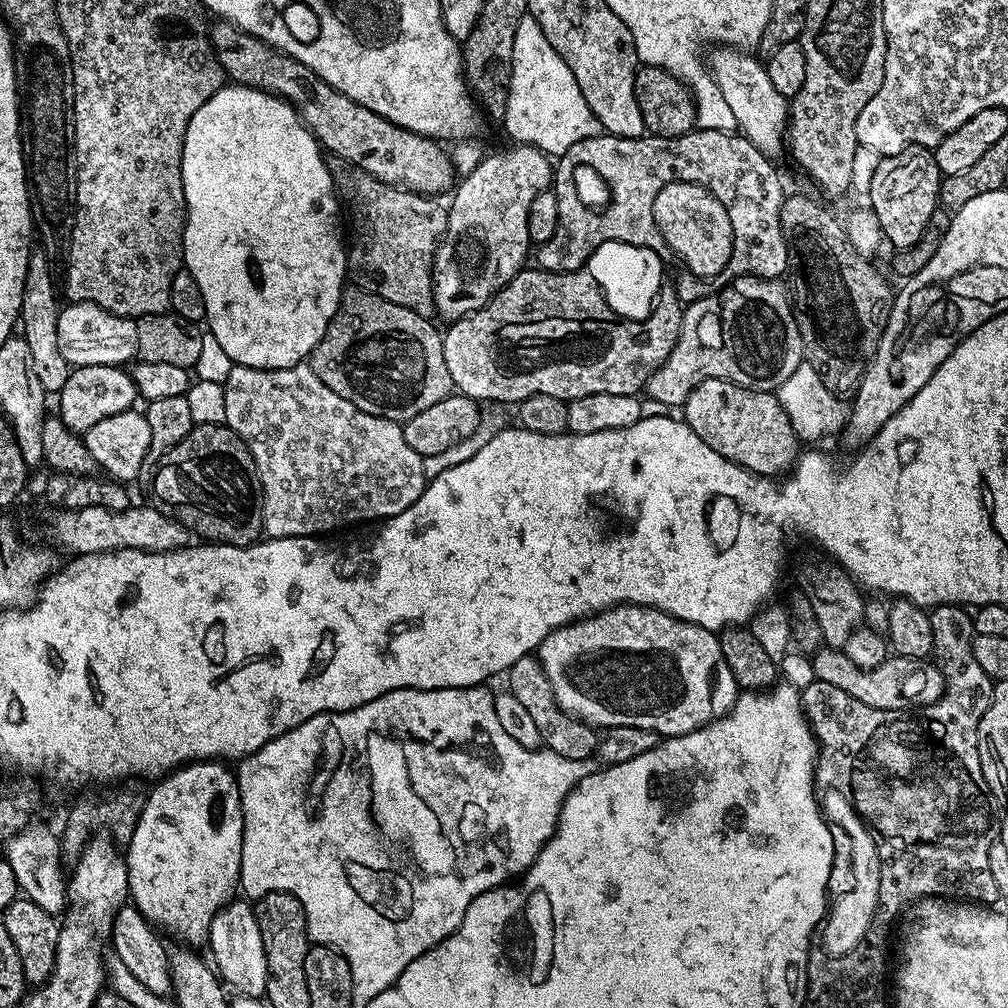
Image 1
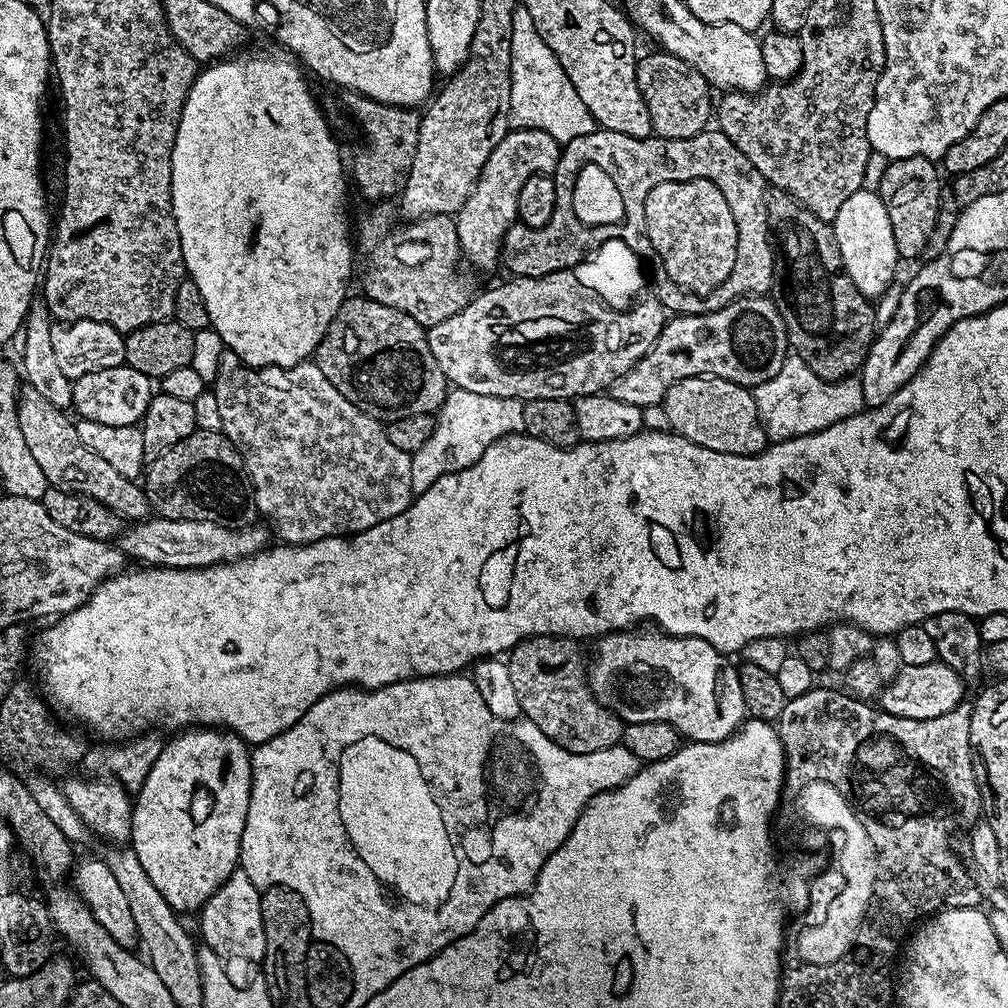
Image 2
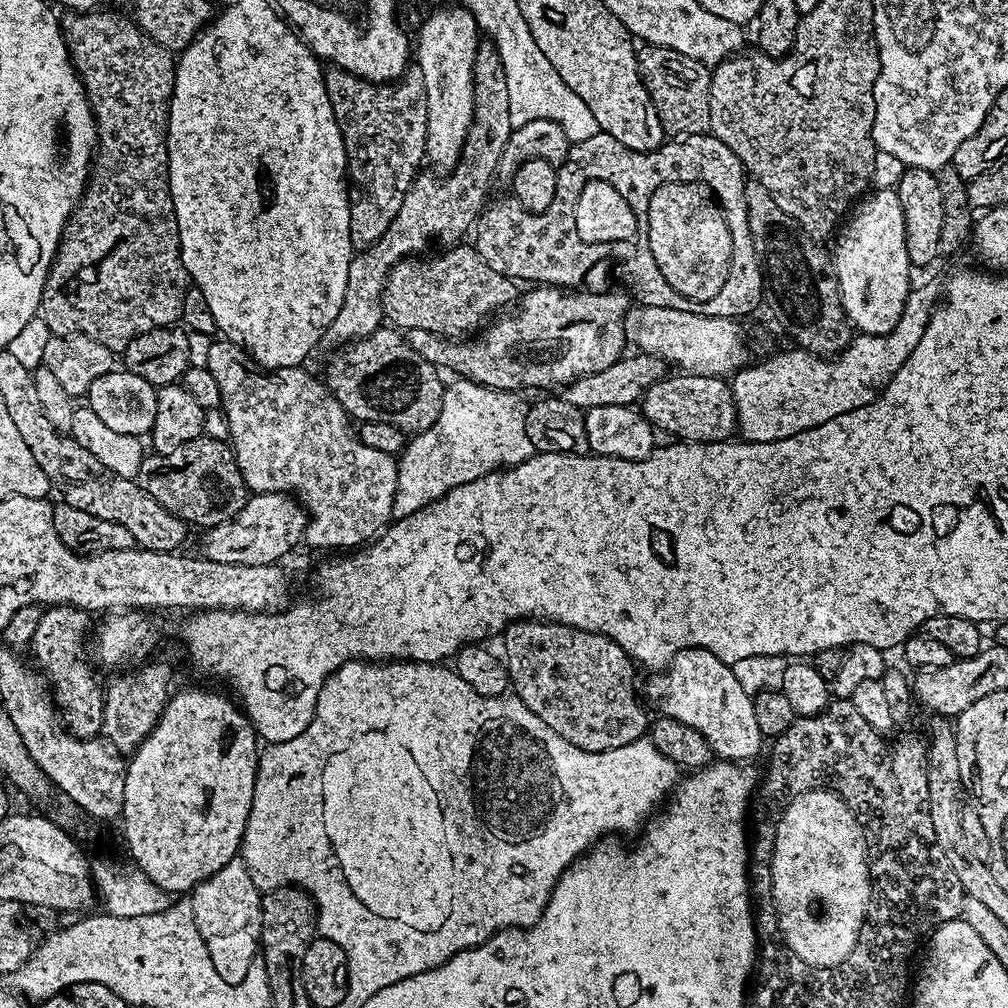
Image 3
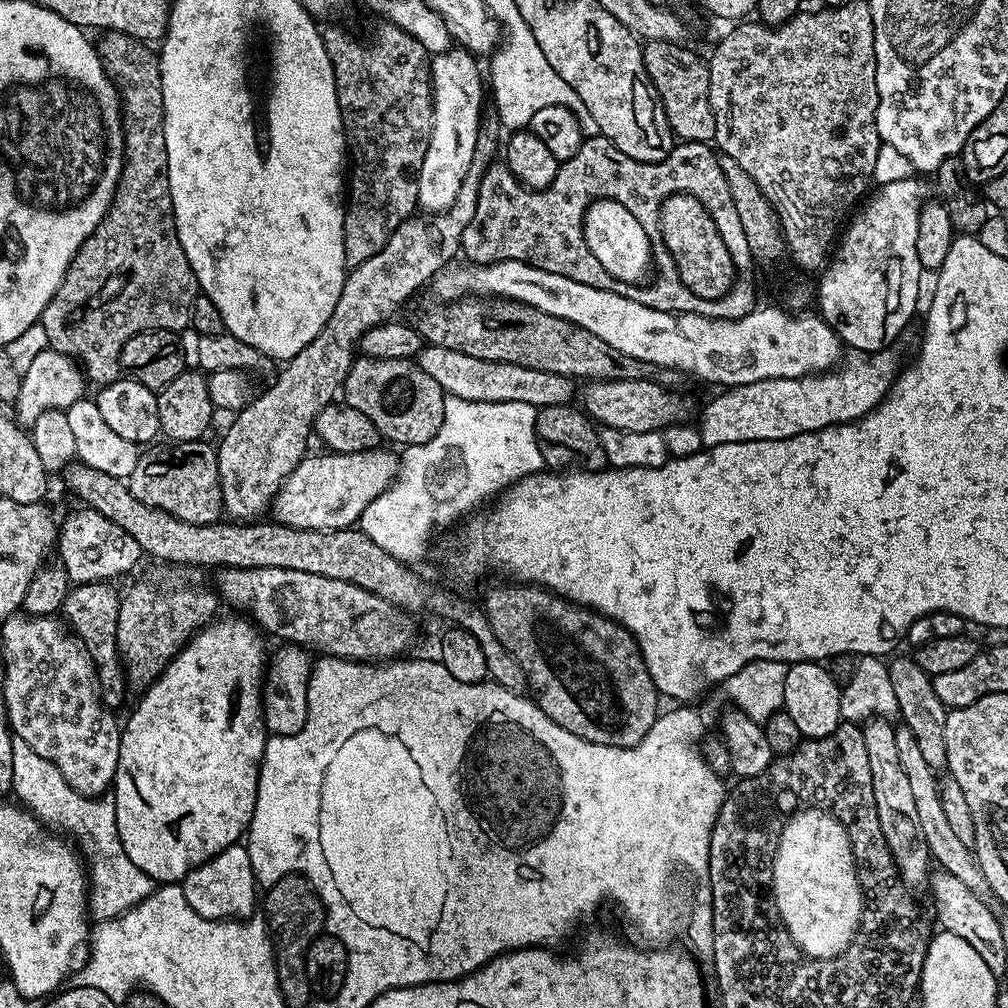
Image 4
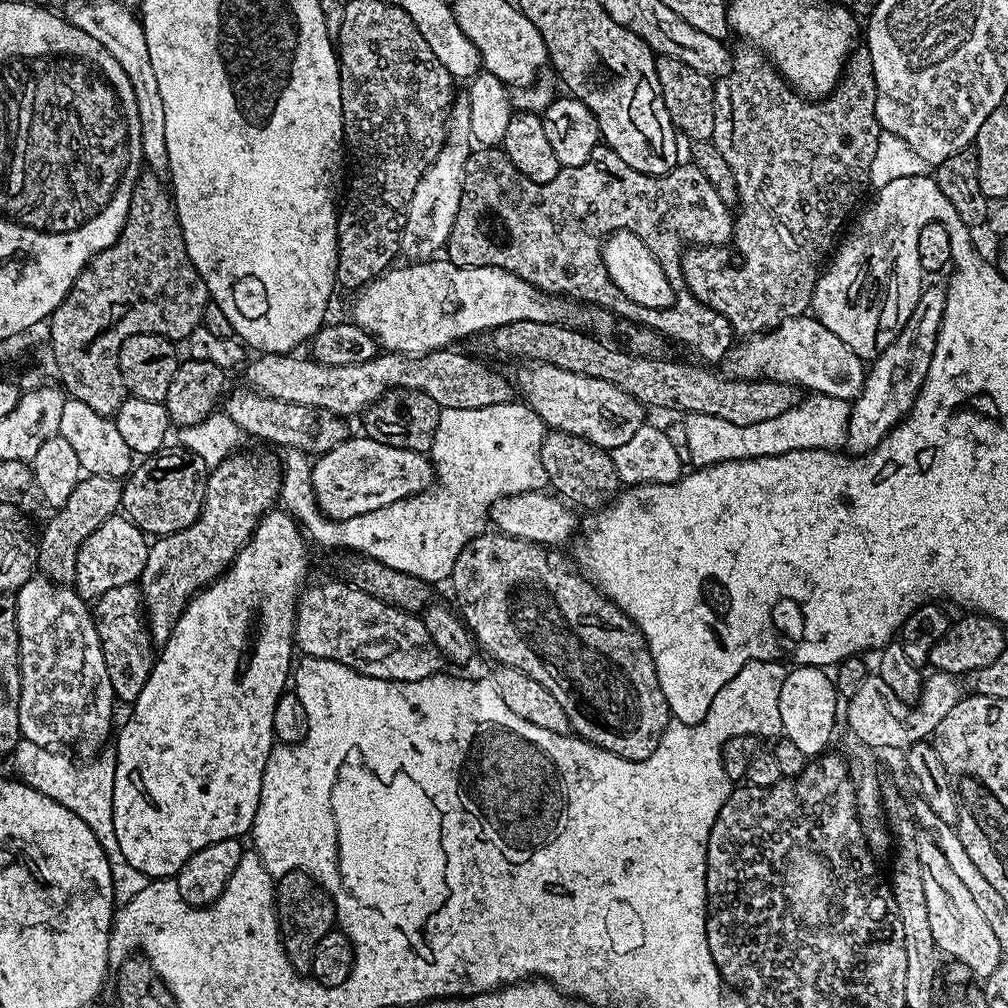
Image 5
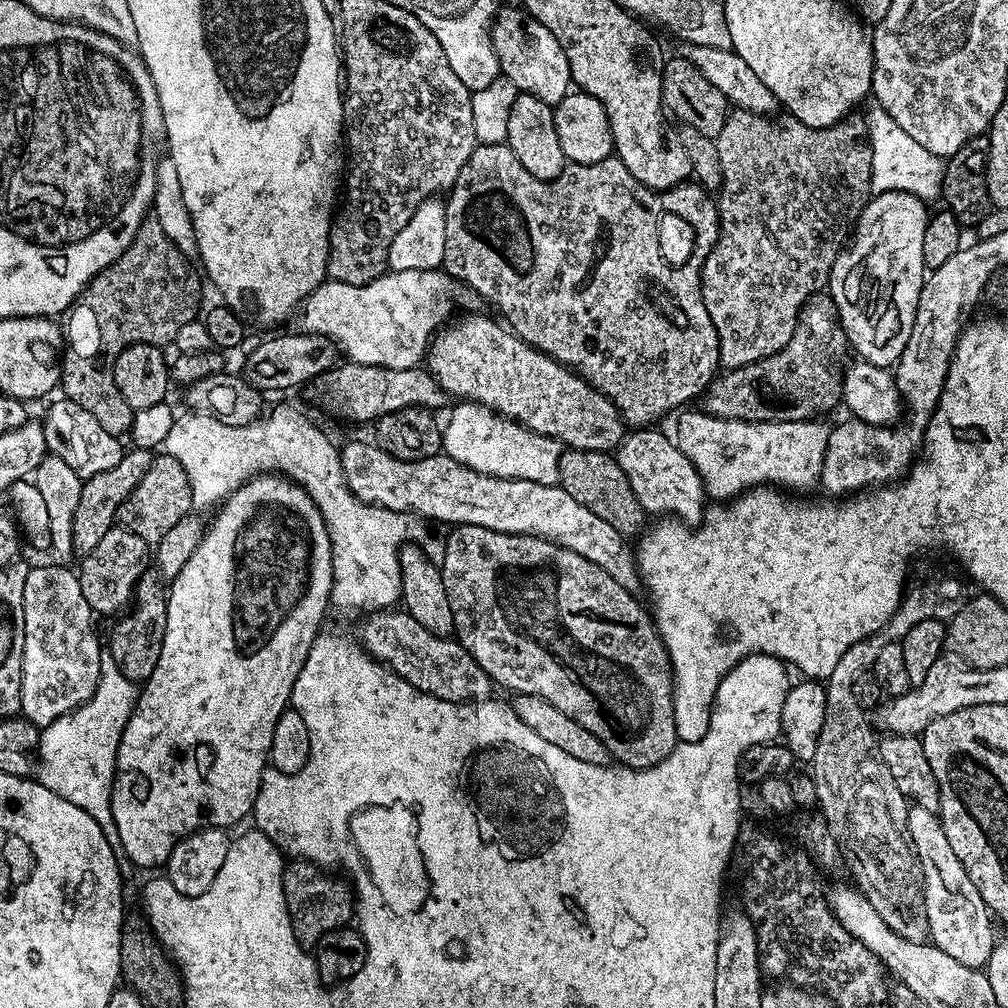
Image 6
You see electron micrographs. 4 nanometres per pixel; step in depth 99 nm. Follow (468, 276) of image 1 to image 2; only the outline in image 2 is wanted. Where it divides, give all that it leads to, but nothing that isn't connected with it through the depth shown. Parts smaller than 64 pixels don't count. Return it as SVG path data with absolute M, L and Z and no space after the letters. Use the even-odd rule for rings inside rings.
M516 128L494 146L494 154L486 158L482 174L466 202L460 207L454 219L458 230L458 242L463 259L476 268L488 272L502 260L504 235L518 220L518 198L528 180L536 176L552 176L558 166L561 143L546 130Z

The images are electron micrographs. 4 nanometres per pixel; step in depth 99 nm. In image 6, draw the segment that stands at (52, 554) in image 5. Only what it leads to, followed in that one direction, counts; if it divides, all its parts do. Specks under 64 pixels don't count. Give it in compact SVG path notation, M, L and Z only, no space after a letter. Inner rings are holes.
M133 447L125 451L124 457L110 470L102 470L102 474L87 477L82 483L82 494L78 494L78 510L74 510L74 542L73 549L81 557L91 554L94 546L102 542L106 530L114 527L118 520L118 513L122 502L126 502L128 495L142 482L142 474L150 470L153 453L147 448Z

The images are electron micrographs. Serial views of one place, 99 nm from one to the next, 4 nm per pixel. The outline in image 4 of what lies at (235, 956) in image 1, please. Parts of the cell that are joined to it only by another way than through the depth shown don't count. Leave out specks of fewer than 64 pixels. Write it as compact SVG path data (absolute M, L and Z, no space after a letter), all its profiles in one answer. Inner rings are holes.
M243 843L231 844L226 850L214 854L204 864L191 868L183 878L182 887L190 910L207 920L247 918L258 908L258 885L250 866L250 854Z

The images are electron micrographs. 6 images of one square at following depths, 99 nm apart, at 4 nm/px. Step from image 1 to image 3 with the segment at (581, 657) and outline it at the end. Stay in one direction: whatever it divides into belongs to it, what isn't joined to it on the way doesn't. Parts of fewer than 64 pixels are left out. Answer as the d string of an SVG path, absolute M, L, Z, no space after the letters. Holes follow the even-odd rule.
M687 648L674 654L667 668L653 671L649 676L652 677L642 684L642 696L647 707L657 708L660 716L669 716L678 722L686 722L686 726L694 726L694 730L706 738L713 757L752 762L759 754L762 737L754 718L753 697L742 686L733 665L714 658L710 650Z

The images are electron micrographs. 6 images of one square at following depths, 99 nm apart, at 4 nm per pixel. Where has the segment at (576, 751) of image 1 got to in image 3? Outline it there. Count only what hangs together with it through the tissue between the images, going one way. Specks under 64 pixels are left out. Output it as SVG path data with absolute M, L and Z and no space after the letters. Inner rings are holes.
M533 619L518 620L514 624L509 624L502 633L503 640L504 652L502 651L502 656L506 661L508 682L511 691L538 717L541 724L548 727L548 731L553 737L561 736L562 738L566 738L566 742L570 742L587 752L601 752L602 750L614 750L618 746L626 746L630 742L641 739L649 731L650 716L647 716L649 713L646 711L645 705L638 695L638 680L637 684L635 680L636 671L638 671L637 665L634 663L632 657L626 654L626 650L622 650L622 646L618 646L618 642L614 642L597 632L587 632L586 630L578 630L574 626L549 624L547 620Z

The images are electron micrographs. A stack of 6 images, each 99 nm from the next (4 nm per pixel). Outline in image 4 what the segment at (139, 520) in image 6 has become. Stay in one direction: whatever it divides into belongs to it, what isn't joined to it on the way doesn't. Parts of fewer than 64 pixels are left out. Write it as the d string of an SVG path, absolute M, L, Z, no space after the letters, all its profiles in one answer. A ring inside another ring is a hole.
M207 439L169 443L169 448L141 451L134 474L127 478L128 489L140 503L160 508L182 522L215 524L224 512L224 499L218 478L216 449Z

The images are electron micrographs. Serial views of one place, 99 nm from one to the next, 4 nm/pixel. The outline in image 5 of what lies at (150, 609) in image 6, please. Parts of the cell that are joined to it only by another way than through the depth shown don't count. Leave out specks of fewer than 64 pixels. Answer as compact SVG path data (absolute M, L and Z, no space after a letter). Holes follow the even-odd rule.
M136 584L126 586L114 586L114 590L106 590L91 605L92 621L98 630L98 642L102 642L102 658L106 658L106 674L110 674L112 689L117 701L122 705L131 706L135 704L138 694L142 694L142 686L146 678L150 678L150 670L154 663L154 641L148 634L146 617L144 615L144 597L140 595Z

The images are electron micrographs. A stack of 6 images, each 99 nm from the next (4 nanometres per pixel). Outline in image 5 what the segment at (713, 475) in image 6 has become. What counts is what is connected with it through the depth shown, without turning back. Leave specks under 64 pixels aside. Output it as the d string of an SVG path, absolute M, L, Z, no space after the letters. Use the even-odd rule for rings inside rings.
M823 394L805 395L786 414L778 414L766 422L758 422L754 426L734 426L734 422L726 422L726 418L716 418L714 414L687 413L684 420L684 440L688 443L686 456L693 460L693 465L720 464L723 460L745 460L751 456L780 456L790 450L803 448L839 449L845 443L848 434L848 419L852 413L852 405L842 398L832 398Z

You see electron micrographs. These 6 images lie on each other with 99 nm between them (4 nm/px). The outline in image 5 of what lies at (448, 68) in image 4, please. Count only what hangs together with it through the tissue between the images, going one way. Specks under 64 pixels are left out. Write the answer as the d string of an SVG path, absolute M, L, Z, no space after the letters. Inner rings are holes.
M460 98L455 101L450 113L450 127L444 144L438 150L434 162L425 172L420 174L416 185L412 187L410 195L406 200L406 211L404 213L404 228L400 231L400 252L403 259L408 262L419 262L430 260L437 255L436 252L445 247L450 238L450 230L454 230L454 218L458 218L458 202L462 198L462 182L464 181L464 171L468 155L474 151L474 141L470 130L470 106L467 99Z

